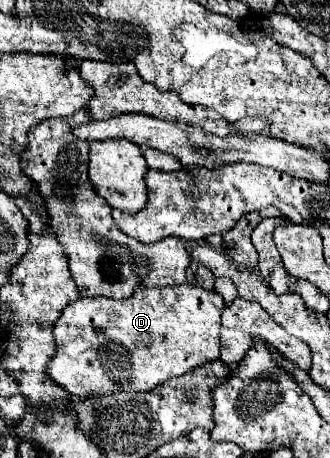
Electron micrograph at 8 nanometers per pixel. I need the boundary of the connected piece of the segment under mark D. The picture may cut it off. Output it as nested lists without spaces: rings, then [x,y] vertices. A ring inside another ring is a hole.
[[[190,282],[170,288],[140,286],[128,300],[120,302],[104,296],[78,298],[64,308],[54,324],[56,354],[54,360],[50,360],[48,372],[70,394],[80,396],[82,400],[118,392],[150,392],[164,380],[182,376],[190,372],[190,368],[218,358],[222,310],[224,300],[218,292],[198,288]]]

